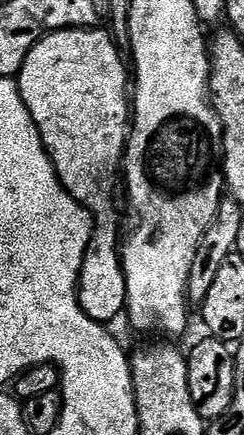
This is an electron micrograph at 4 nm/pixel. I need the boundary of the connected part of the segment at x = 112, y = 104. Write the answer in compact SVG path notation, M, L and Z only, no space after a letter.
M83 28L80 30L56 30L53 34L48 34L46 37L40 39L36 45L30 49L28 52L28 56L24 60L24 64L22 65L21 70L18 71L16 75L16 81L18 83L18 91L20 92L20 96L24 100L24 104L28 108L28 112L32 116L32 120L36 124L36 128L40 132L40 136L44 140L44 148L48 152L48 156L52 160L52 164L56 168L56 172L58 173L58 179L62 181L62 187L66 189L70 195L74 197L82 207L86 210L89 210L93 219L94 219L94 231L92 232L92 236L90 237L90 246L86 250L86 255L84 256L84 264L82 265L82 275L78 278L78 299L80 300L80 304L84 308L84 312L92 319L94 322L100 322L103 324L110 324L110 321L113 320L114 317L117 316L119 313L120 315L126 309L126 273L122 271L122 255L120 253L120 237L118 238L118 210L114 207L114 189L118 186L118 176L120 180L120 171L123 169L124 166L124 159L126 157L126 144L130 141L130 131L132 129L132 74L131 71L128 69L128 62L122 59L122 54L120 51L119 43L114 41L114 35L110 33L109 29L106 28Z

